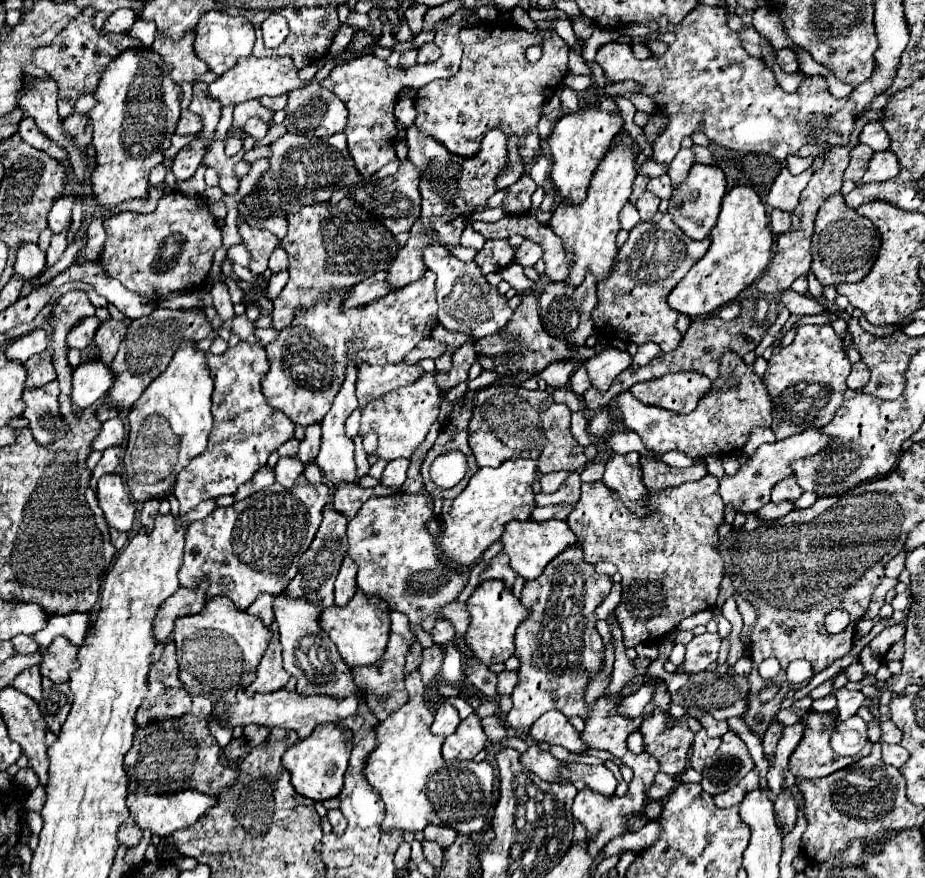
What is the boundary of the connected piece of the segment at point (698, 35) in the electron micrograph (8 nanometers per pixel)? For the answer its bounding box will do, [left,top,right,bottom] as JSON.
[595,4,855,164]

